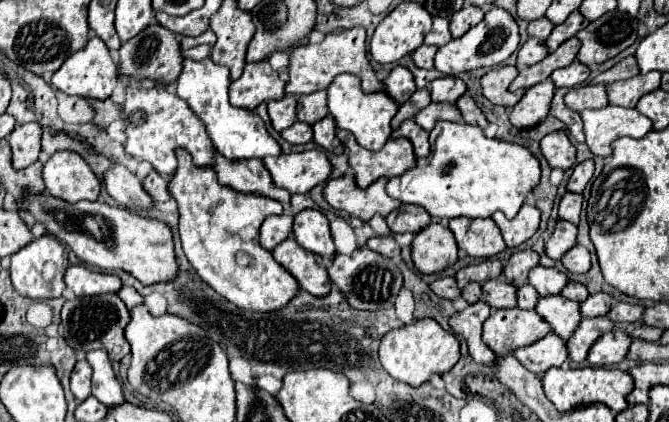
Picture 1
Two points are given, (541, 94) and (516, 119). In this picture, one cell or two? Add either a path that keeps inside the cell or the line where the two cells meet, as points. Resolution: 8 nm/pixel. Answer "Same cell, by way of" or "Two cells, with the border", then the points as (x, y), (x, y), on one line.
Same cell, by way of (530, 106)

